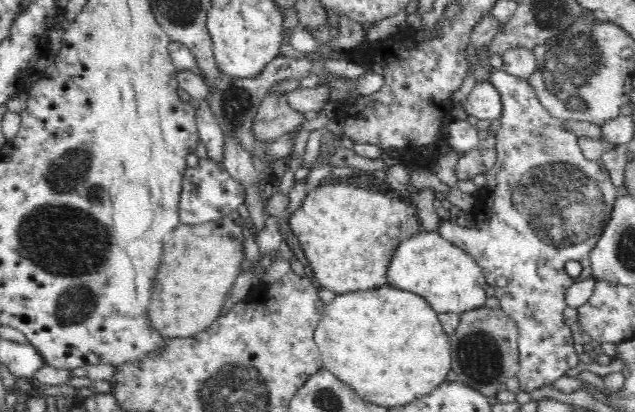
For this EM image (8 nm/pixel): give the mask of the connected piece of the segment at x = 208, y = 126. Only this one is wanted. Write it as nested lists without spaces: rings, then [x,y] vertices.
[[[206,100],[201,101],[201,106],[196,111],[196,125],[198,126],[201,145],[205,146],[207,151],[207,157],[213,159],[215,163],[223,163],[225,158],[225,137]]]

